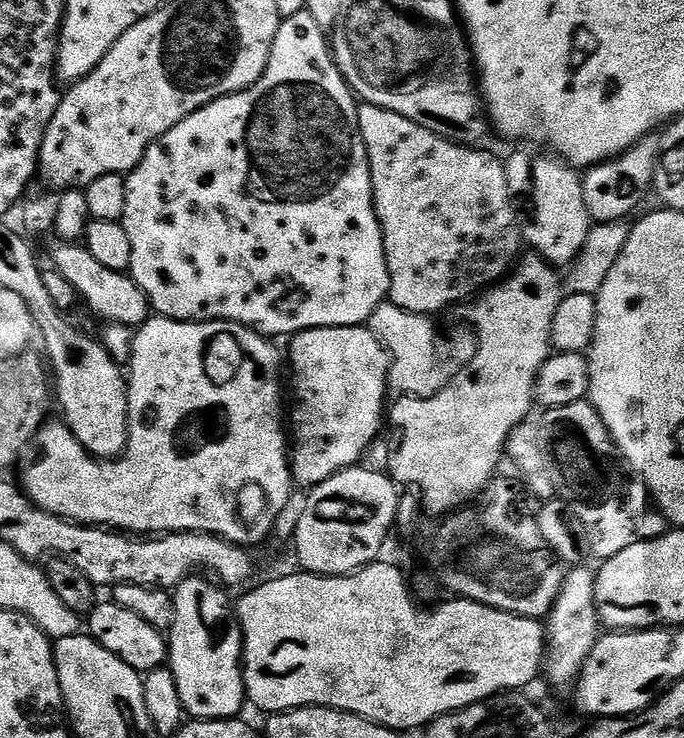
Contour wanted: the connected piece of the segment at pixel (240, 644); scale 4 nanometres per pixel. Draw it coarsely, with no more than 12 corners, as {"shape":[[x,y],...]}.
{"shape":[[208,578],[172,596],[168,662],[185,713],[246,708],[244,635]]}

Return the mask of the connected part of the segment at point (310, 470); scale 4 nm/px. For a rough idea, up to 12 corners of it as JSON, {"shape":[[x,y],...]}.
{"shape":[[368,326],[291,337],[297,485],[357,467],[386,424]]}

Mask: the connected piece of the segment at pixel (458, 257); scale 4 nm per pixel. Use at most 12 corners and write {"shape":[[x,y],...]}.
{"shape":[[373,104],[388,300],[418,316],[522,249],[505,161]]}

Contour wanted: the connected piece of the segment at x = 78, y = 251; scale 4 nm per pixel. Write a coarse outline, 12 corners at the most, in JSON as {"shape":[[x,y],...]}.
{"shape":[[79,243],[52,252],[51,267],[112,324],[149,319],[131,275],[102,266]]}

